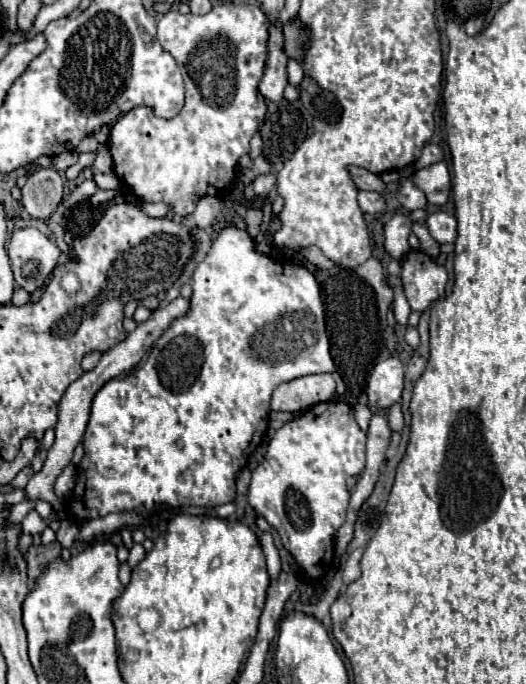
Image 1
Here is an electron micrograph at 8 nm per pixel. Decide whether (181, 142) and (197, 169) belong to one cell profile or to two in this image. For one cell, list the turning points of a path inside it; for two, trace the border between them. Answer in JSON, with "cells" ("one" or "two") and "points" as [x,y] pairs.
{"cells":"one","points":[[187,155]]}

